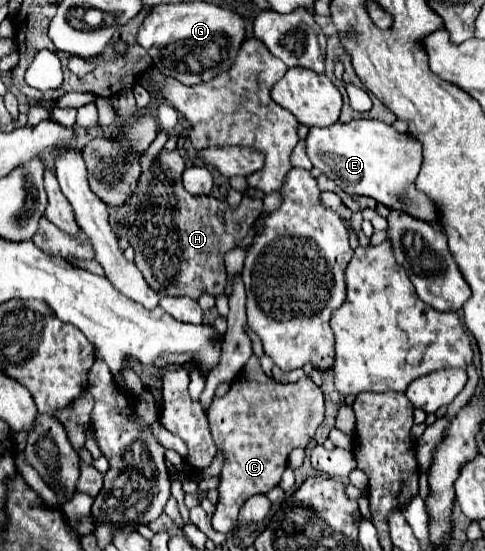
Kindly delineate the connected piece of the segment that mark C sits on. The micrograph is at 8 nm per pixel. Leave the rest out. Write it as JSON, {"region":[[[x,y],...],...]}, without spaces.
{"region":[[[255,355],[243,367],[241,375],[235,377],[231,389],[223,397],[213,397],[207,409],[207,419],[213,441],[225,455],[217,511],[211,519],[215,531],[229,533],[237,521],[241,505],[249,497],[271,491],[279,485],[289,453],[295,447],[307,447],[315,429],[323,421],[323,413],[323,393],[311,379],[303,377],[297,383],[277,383],[261,371]]]}

